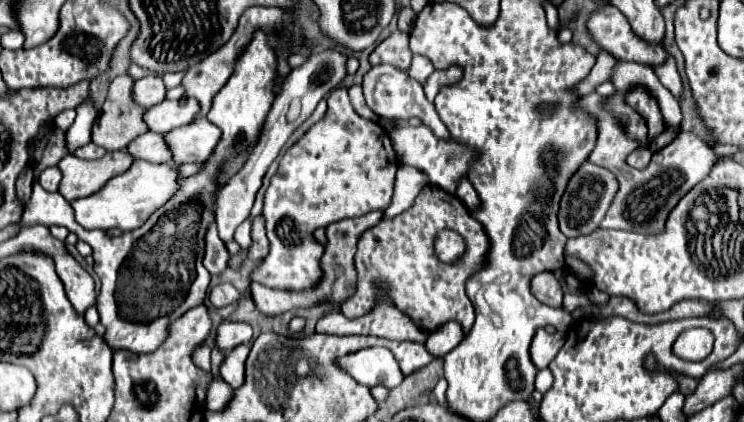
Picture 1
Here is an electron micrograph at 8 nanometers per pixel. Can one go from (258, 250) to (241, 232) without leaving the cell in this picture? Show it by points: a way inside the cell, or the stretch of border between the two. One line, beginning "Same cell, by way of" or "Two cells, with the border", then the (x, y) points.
Two cells, with the border (247, 250), (247, 248), (251, 245), (251, 230), (253, 225), (253, 218)

